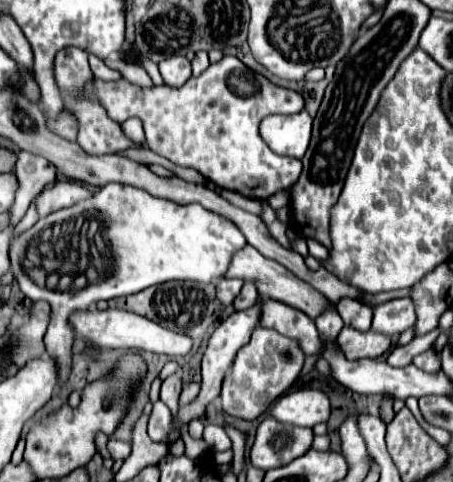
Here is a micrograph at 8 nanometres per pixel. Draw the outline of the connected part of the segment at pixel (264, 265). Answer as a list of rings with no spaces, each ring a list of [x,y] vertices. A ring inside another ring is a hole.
[[[245,245],[243,249],[237,251],[235,259],[231,261],[231,271],[227,271],[225,277],[237,277],[237,279],[255,279],[257,287],[259,287],[259,295],[281,301],[289,307],[295,307],[303,313],[307,313],[311,319],[315,319],[317,315],[321,315],[323,309],[327,309],[331,303],[327,303],[327,297],[323,297],[319,291],[315,291],[311,285],[307,285],[303,279],[295,277],[287,267],[283,267],[281,263],[275,263],[273,259],[263,257],[255,247]]]

